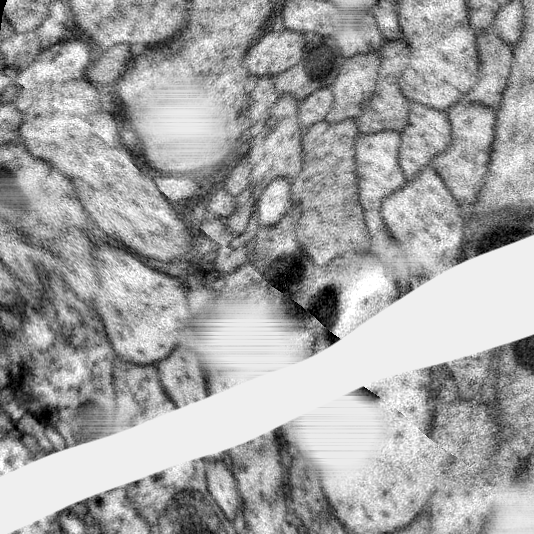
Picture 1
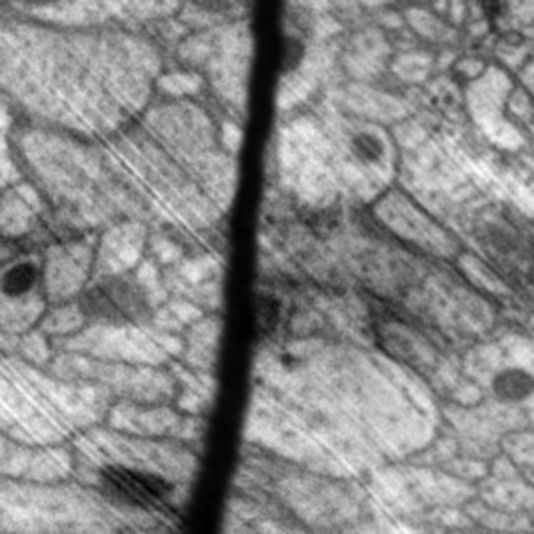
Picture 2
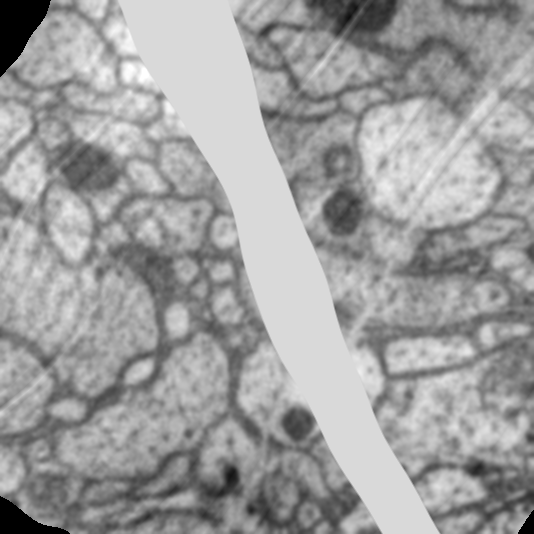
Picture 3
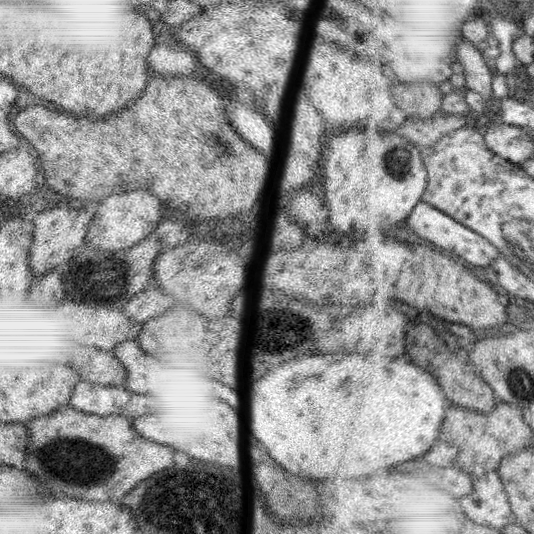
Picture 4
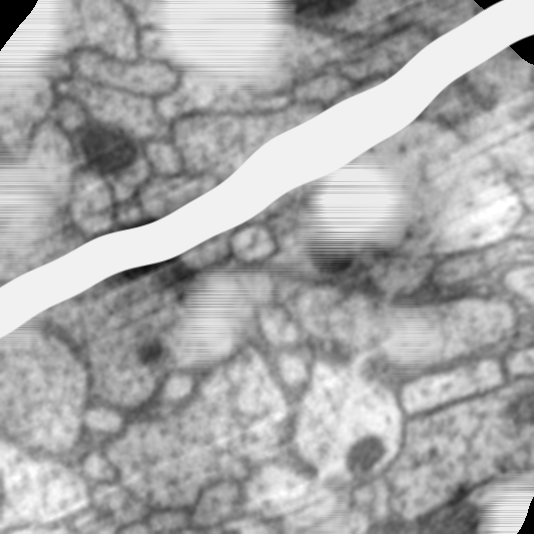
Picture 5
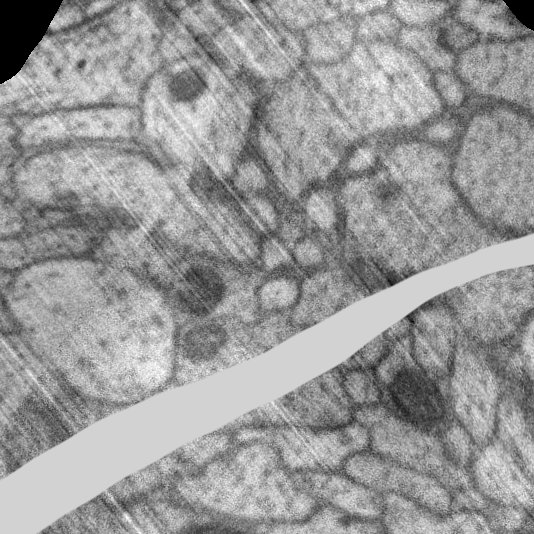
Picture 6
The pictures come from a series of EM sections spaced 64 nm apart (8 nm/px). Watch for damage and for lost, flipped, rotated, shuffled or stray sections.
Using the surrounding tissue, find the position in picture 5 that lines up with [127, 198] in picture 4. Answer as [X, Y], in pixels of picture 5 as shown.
[82, 222]

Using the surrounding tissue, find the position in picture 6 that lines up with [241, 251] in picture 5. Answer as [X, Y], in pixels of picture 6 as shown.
[293, 288]

